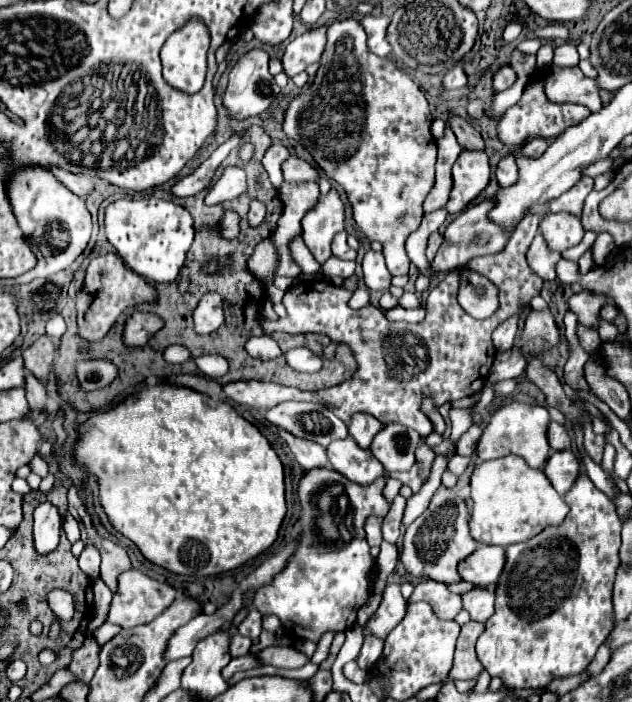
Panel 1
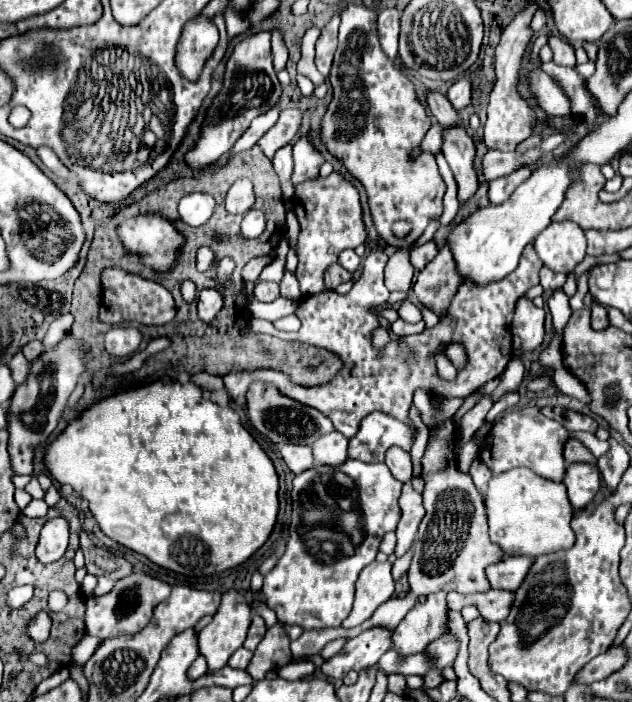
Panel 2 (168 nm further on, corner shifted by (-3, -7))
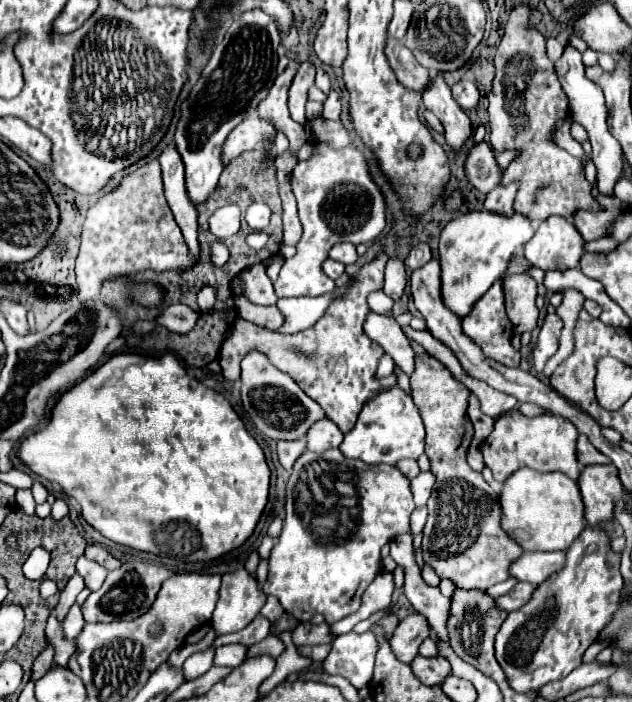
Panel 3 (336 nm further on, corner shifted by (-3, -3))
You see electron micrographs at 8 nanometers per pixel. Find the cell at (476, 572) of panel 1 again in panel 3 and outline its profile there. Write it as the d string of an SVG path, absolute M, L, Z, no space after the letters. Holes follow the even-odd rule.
M524 552L510 564L510 576L522 582L540 584L564 564L564 552Z

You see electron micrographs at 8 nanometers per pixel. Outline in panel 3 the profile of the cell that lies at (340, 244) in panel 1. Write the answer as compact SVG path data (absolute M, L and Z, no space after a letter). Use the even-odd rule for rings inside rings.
M336 244L330 254L328 254L332 260L338 260L342 264L354 264L358 260L358 254L356 254L356 246L354 244Z

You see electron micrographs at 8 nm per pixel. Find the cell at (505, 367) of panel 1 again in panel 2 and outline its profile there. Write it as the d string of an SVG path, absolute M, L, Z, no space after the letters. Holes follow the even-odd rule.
M520 296L514 310L512 334L522 340L522 350L534 350L544 338L544 310L536 308L528 296Z

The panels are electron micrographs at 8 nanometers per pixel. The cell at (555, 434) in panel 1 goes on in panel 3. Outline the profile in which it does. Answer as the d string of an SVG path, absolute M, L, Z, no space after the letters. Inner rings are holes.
M578 436L578 462L582 466L590 466L590 464L608 464L610 460L602 454L596 452L596 448L592 448L590 440L586 436Z

